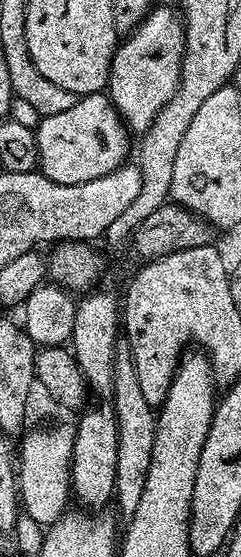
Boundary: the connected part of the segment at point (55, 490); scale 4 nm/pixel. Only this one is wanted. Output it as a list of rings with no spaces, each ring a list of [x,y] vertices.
[[[36,428],[33,432],[25,431],[23,438],[20,458],[18,454],[18,500],[30,518],[47,526],[69,507],[72,432],[64,428]]]

